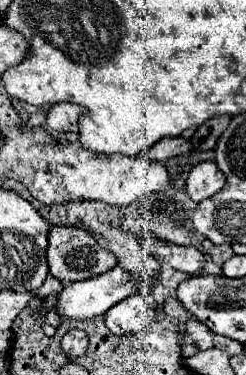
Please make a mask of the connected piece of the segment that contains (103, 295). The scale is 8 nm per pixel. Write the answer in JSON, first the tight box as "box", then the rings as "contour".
{"box":[57,266,141,320],"contour":[[[115,266],[113,270],[109,270],[105,274],[99,274],[99,276],[93,276],[89,280],[73,282],[73,284],[65,286],[65,290],[61,290],[61,294],[59,294],[57,312],[63,314],[67,320],[87,320],[87,318],[93,318],[97,314],[105,314],[109,310],[109,306],[115,306],[117,302],[137,294],[139,284],[141,284],[141,280],[137,274],[123,270],[121,266]]]}

